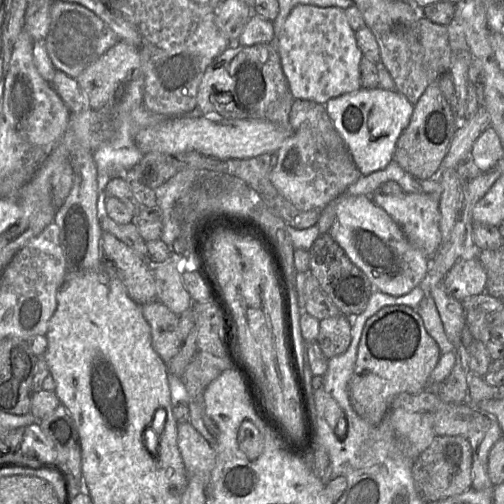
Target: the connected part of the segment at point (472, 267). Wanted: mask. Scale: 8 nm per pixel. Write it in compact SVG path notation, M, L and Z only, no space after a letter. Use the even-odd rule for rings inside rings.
M478 258L459 260L442 281L445 290L464 301L486 291L487 273Z

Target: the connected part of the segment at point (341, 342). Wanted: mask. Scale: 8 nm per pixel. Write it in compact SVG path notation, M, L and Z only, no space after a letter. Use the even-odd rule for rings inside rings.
M338 315L320 320L316 342L328 359L343 354L351 340L351 318Z

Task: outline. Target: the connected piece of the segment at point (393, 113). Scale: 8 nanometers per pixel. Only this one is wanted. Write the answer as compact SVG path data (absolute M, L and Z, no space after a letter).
M364 88L330 99L325 108L362 175L384 169L393 159L397 140L409 124L414 105L397 90Z

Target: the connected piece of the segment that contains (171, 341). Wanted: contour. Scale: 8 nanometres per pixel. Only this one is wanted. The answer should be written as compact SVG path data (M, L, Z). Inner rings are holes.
M159 300L143 304L142 312L151 327L152 346L167 364L181 345L180 316Z

